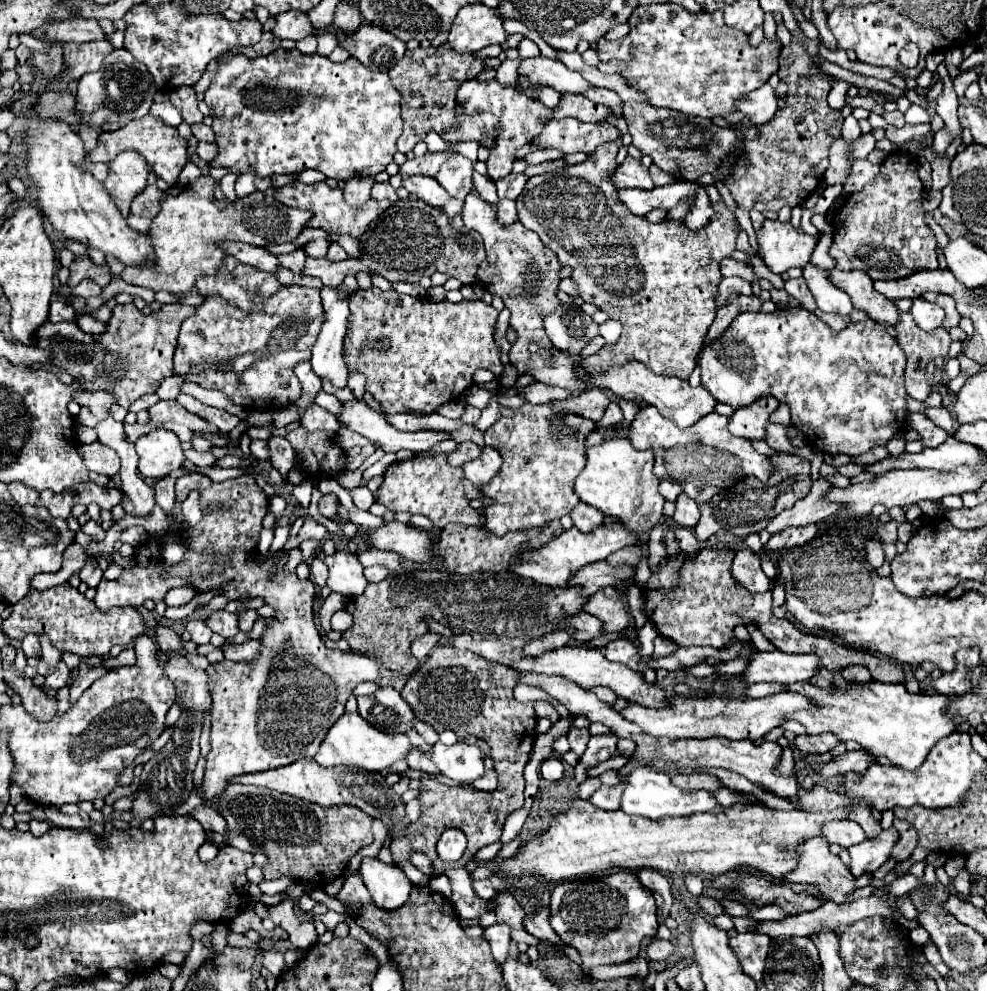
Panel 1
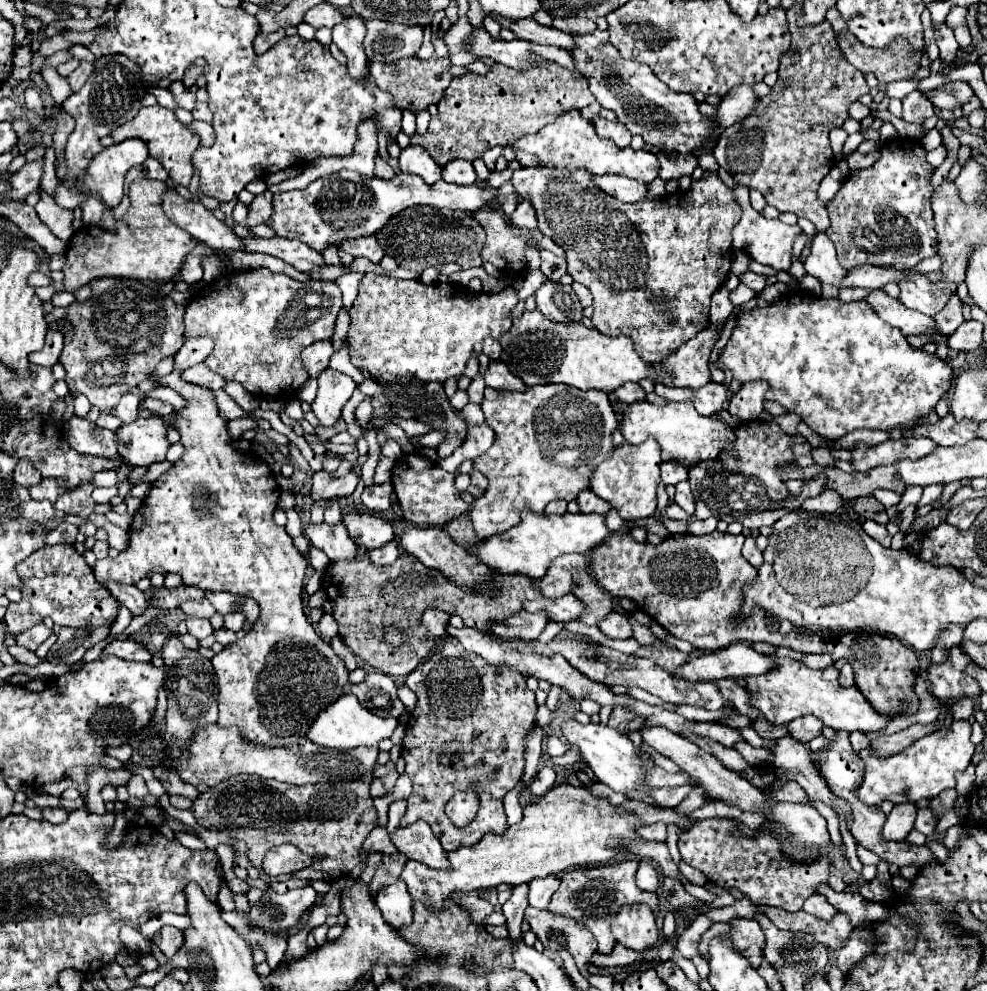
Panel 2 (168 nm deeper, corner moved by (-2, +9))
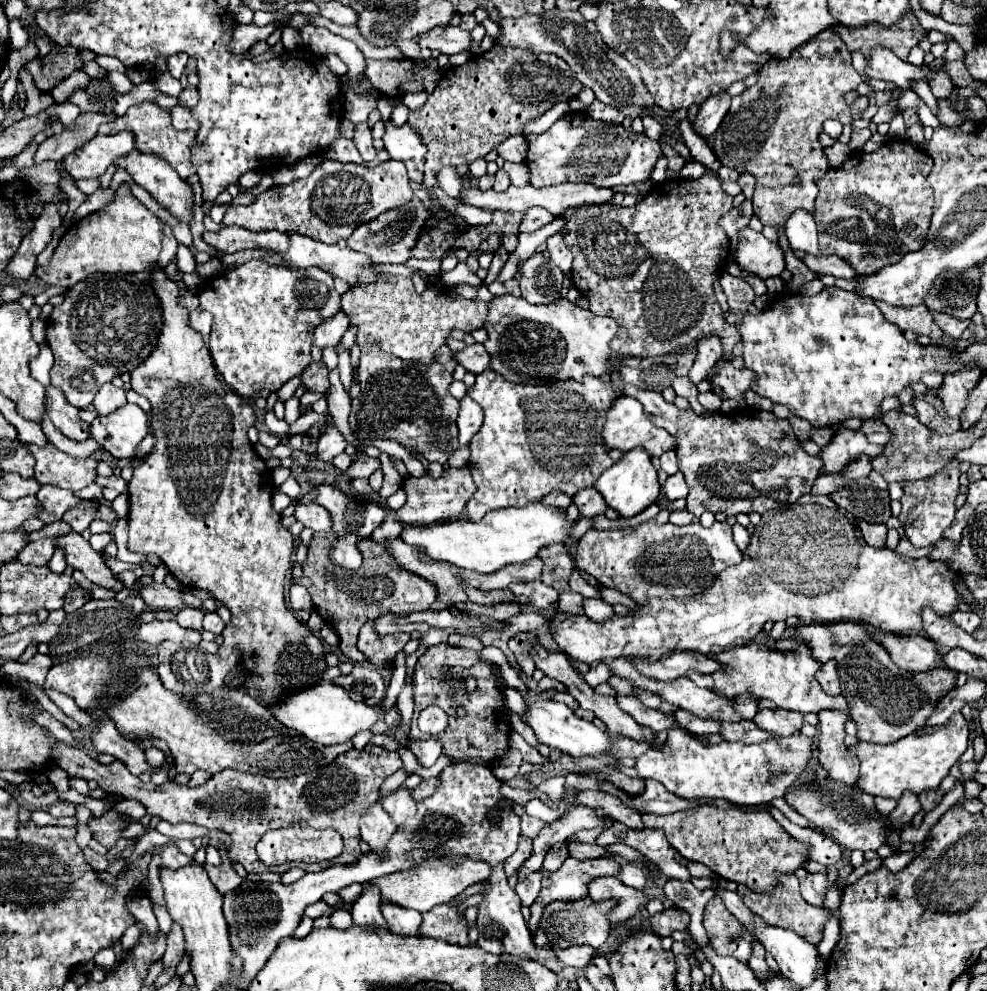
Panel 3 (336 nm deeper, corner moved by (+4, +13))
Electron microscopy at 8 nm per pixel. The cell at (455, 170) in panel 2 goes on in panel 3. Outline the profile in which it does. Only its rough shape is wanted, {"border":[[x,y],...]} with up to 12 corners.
{"border":[[441,169],[441,189],[449,197],[461,197],[463,179],[455,169]]}

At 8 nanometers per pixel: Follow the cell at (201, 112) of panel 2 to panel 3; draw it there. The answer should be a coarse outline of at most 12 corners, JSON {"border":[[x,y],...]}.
{"border":[[191,85],[181,91],[179,105],[191,109],[199,101]]}

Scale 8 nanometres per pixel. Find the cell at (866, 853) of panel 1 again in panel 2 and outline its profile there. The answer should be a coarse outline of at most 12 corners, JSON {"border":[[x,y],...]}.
{"border":[[913,803],[895,805],[881,829],[885,841],[903,841],[913,829]]}

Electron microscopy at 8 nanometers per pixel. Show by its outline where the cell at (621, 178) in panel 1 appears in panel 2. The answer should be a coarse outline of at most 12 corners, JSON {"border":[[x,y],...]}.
{"border":[[579,111],[511,145],[543,165],[651,183],[651,151],[617,149]]}

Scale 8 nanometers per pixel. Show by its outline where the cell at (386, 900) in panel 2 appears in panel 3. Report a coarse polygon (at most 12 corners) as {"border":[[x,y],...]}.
{"border":[[381,905],[391,933],[419,937],[421,913]]}

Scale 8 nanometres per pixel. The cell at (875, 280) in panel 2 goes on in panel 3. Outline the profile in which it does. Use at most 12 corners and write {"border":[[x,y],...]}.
{"border":[[803,255],[819,275],[853,279],[857,273],[835,255]]}

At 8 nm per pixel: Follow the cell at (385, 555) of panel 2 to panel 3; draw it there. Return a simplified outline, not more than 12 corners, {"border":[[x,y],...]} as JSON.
{"border":[[387,515],[371,539],[383,545],[399,537],[403,523]]}

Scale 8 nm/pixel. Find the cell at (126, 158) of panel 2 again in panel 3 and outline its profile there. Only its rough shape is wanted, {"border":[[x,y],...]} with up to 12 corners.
{"border":[[129,131],[97,133],[63,159],[73,179],[99,179],[135,149]]}

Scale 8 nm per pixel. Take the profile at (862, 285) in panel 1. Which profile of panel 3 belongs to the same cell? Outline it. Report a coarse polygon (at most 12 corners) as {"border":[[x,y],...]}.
{"border":[[877,303],[887,321],[901,331],[943,337],[925,305],[891,307]]}

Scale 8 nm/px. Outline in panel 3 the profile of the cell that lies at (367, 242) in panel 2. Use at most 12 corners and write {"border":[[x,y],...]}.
{"border":[[419,197],[347,239],[375,263],[411,259],[431,211]]}

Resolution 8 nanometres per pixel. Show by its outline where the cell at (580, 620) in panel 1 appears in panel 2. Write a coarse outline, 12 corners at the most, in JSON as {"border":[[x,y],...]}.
{"border":[[573,593],[561,599],[525,601],[523,609],[545,609],[551,621],[577,621],[585,605]]}

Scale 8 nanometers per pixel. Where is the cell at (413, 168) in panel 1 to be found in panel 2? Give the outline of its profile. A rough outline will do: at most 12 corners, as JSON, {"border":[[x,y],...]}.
{"border":[[553,61],[455,77],[425,135],[437,165],[593,103]]}

